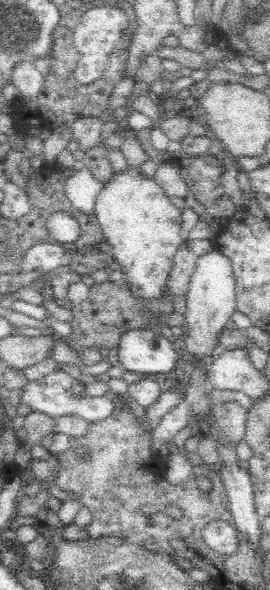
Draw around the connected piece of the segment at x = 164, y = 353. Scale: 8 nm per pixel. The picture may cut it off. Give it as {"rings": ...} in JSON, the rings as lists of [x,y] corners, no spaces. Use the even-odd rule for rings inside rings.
{"rings":[[[143,327],[127,331],[119,341],[117,346],[118,362],[125,371],[133,371],[133,373],[140,373],[144,376],[157,373],[168,373],[176,369],[179,363],[179,352],[174,349],[173,342],[163,337],[161,333],[154,329],[145,330]]]}

